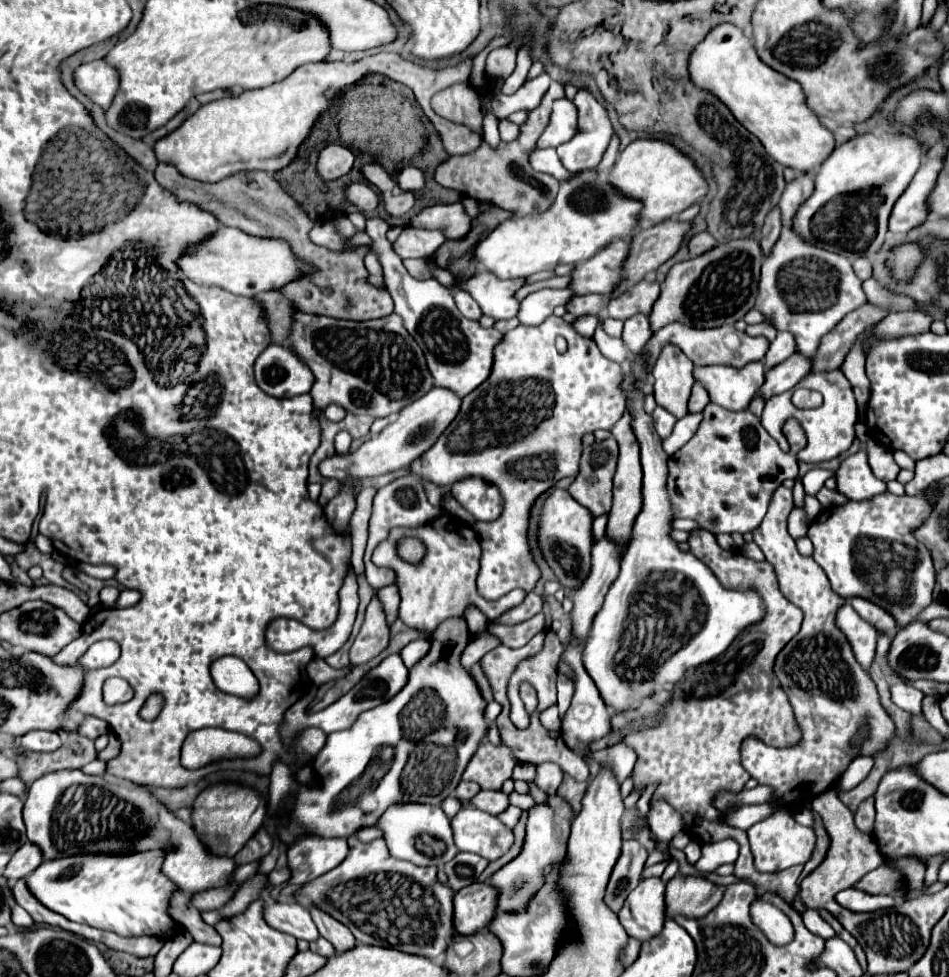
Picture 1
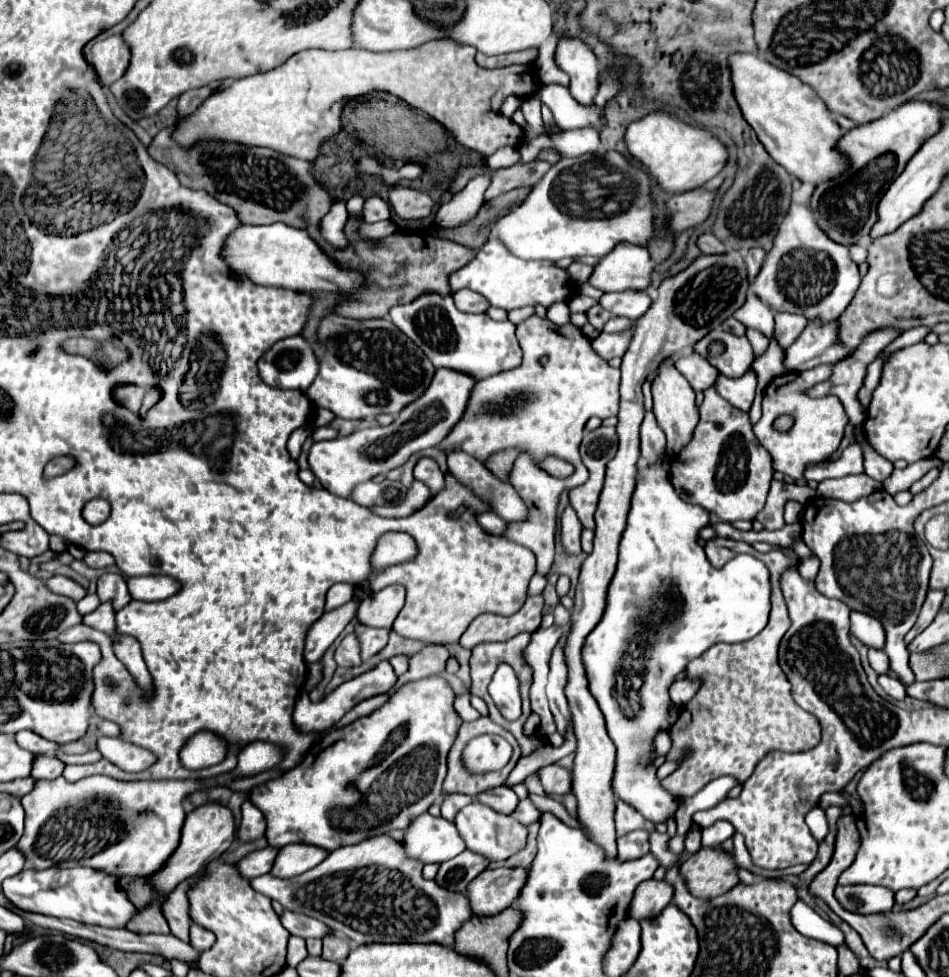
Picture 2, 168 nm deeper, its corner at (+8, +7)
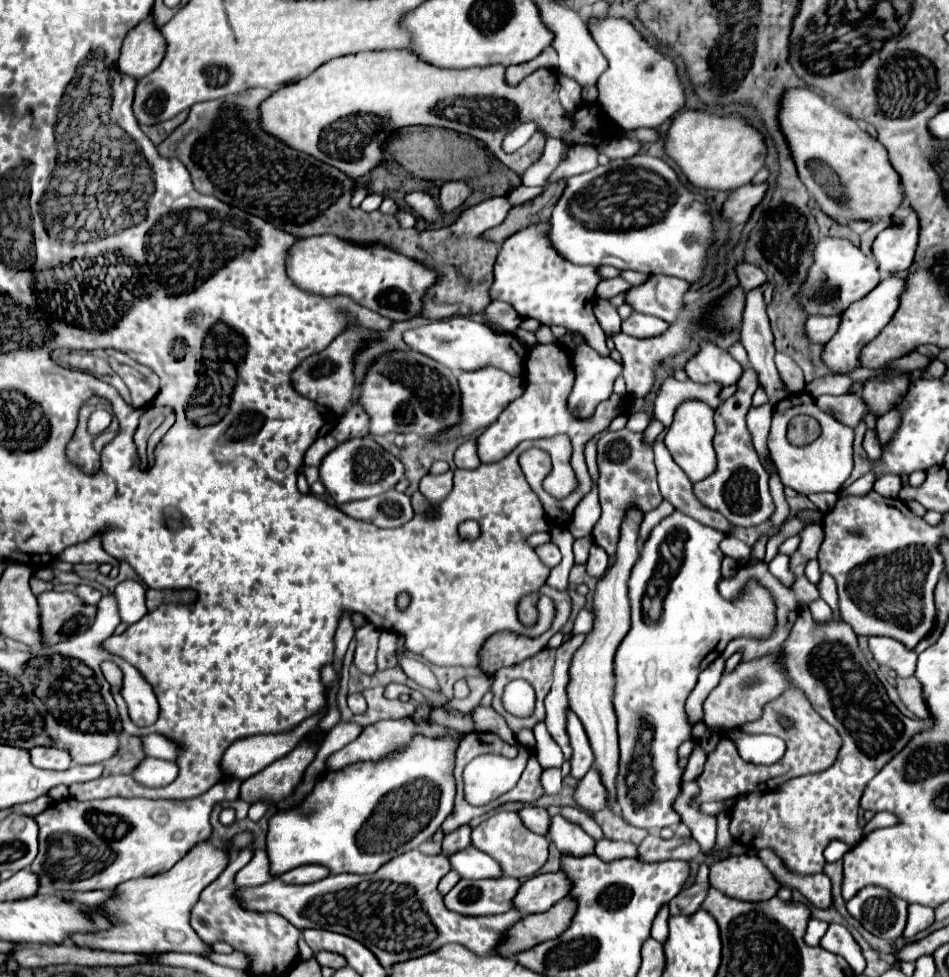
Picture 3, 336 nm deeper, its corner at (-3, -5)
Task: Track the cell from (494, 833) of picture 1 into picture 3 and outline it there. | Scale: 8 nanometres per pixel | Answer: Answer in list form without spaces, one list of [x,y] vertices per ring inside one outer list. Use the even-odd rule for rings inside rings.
[[[498,812],[488,820],[480,822],[472,830],[472,846],[500,862],[504,876],[512,876],[518,880],[534,876],[548,858],[548,838],[530,832],[516,812]]]

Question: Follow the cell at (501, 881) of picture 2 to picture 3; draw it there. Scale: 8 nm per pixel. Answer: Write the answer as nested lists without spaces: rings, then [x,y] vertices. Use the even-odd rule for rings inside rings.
[[[562,870],[554,874],[538,874],[534,878],[528,878],[520,886],[514,898],[514,906],[528,914],[544,912],[552,908],[558,900],[566,898],[570,894],[570,888],[572,882],[568,880],[568,876],[564,876]]]

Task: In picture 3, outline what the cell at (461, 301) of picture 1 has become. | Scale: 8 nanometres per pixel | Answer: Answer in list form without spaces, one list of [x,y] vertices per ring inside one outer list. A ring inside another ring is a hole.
[[[498,300],[484,310],[484,320],[502,326],[508,332],[514,332],[522,324],[522,316],[508,302],[498,302]]]

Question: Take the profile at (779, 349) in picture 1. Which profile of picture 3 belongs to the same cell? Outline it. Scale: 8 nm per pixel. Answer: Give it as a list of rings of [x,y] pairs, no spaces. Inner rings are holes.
[[[810,316],[806,322],[806,334],[812,342],[826,344],[840,326],[840,316]]]

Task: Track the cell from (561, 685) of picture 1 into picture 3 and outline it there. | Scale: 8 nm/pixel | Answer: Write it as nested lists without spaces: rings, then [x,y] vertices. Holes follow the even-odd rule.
[[[546,770],[546,772],[542,772],[542,786],[544,786],[546,794],[558,794],[560,788],[562,788],[560,770]]]

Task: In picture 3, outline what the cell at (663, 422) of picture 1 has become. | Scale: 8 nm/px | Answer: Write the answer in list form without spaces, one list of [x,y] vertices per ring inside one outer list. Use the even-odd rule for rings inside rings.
[[[664,442],[654,444],[654,454],[658,468],[658,486],[664,500],[668,500],[676,510],[702,522],[704,526],[712,526],[724,534],[730,534],[734,526],[728,524],[728,520],[724,520],[720,512],[712,512],[710,508],[704,508],[700,500],[696,500],[696,494],[692,492],[692,482],[688,480],[688,476],[684,476],[684,470],[672,460]]]

